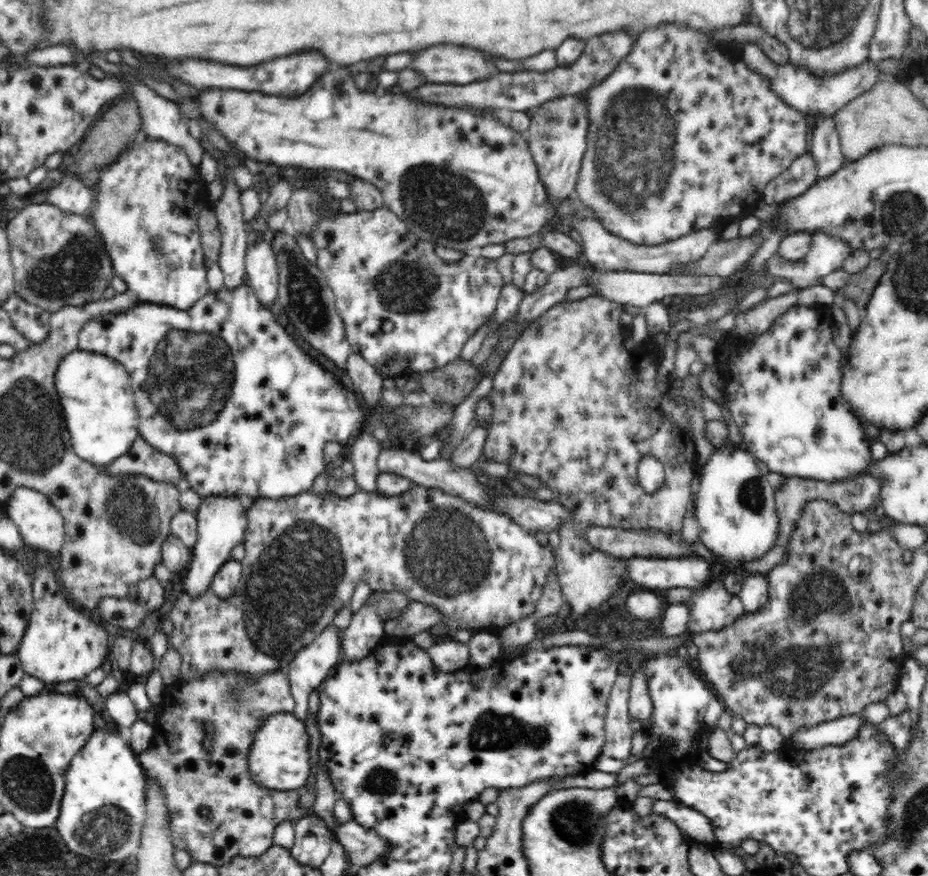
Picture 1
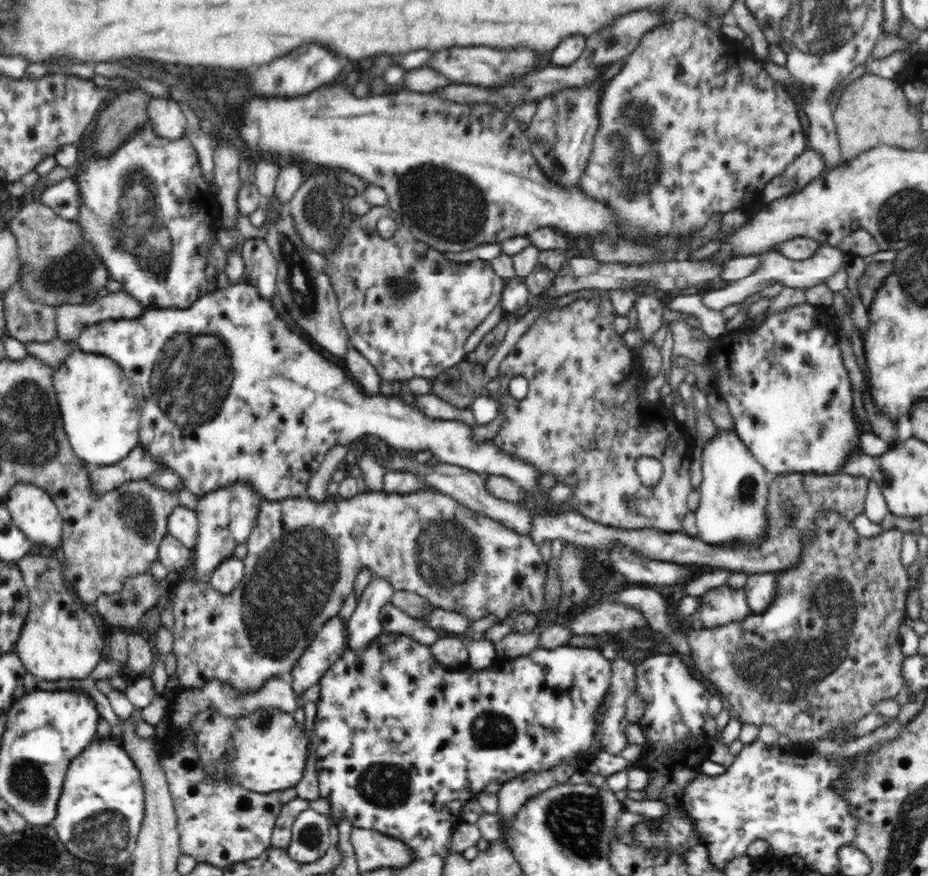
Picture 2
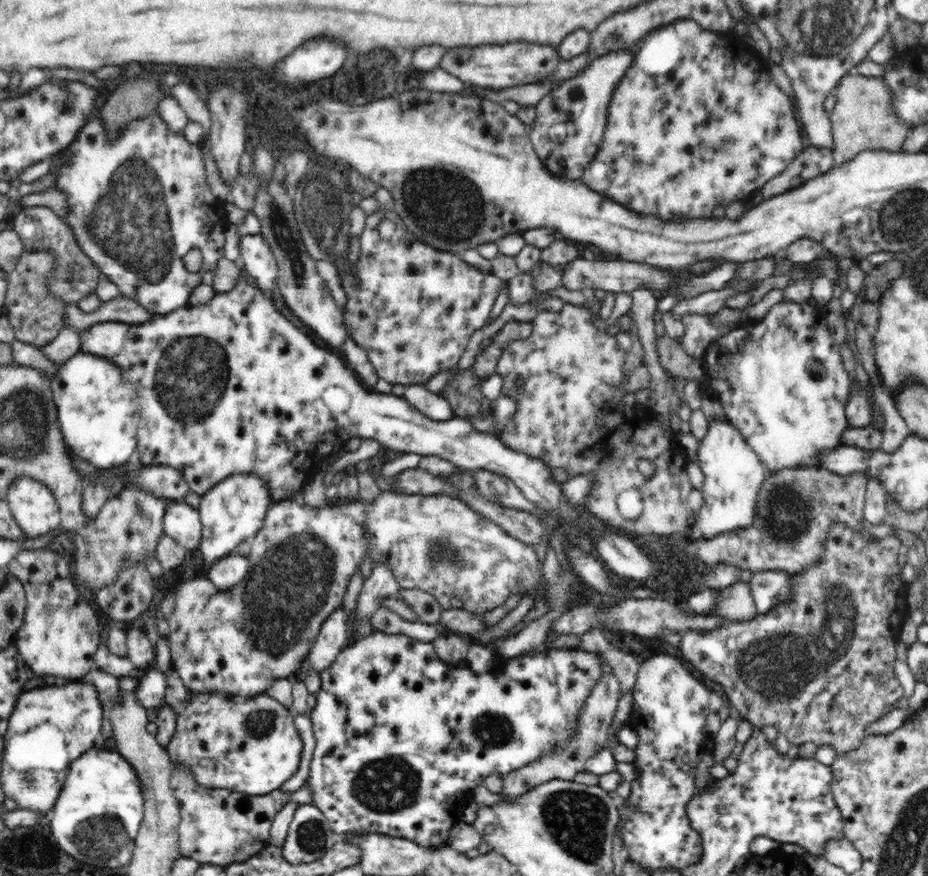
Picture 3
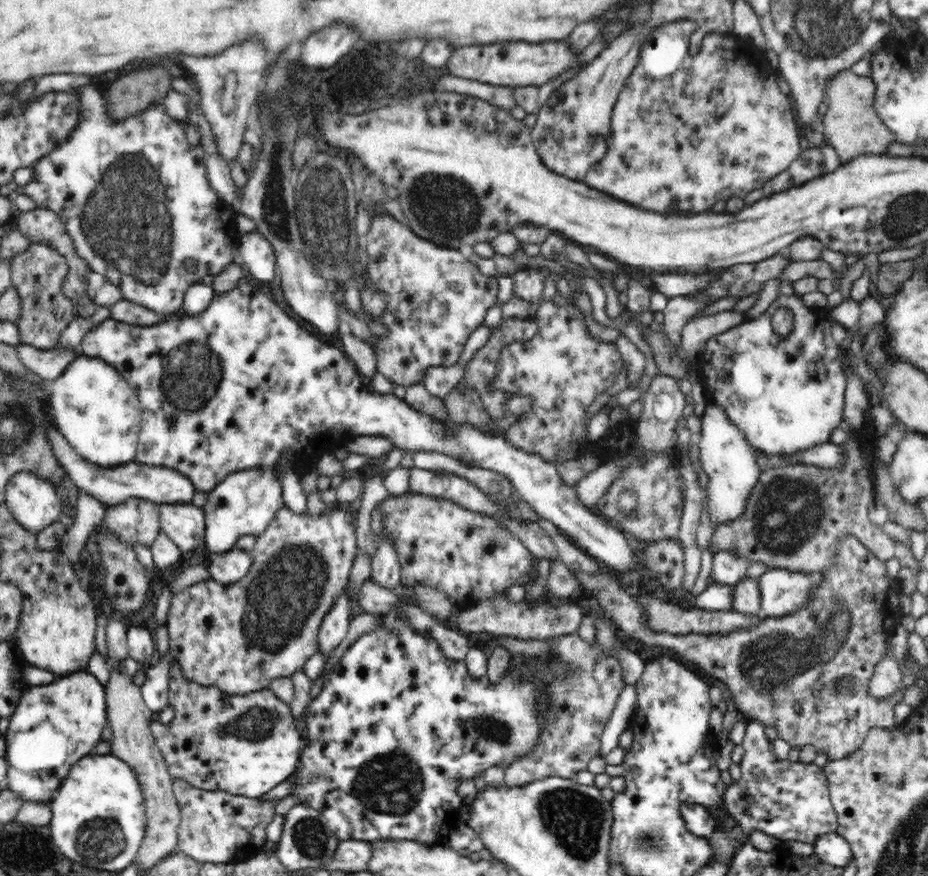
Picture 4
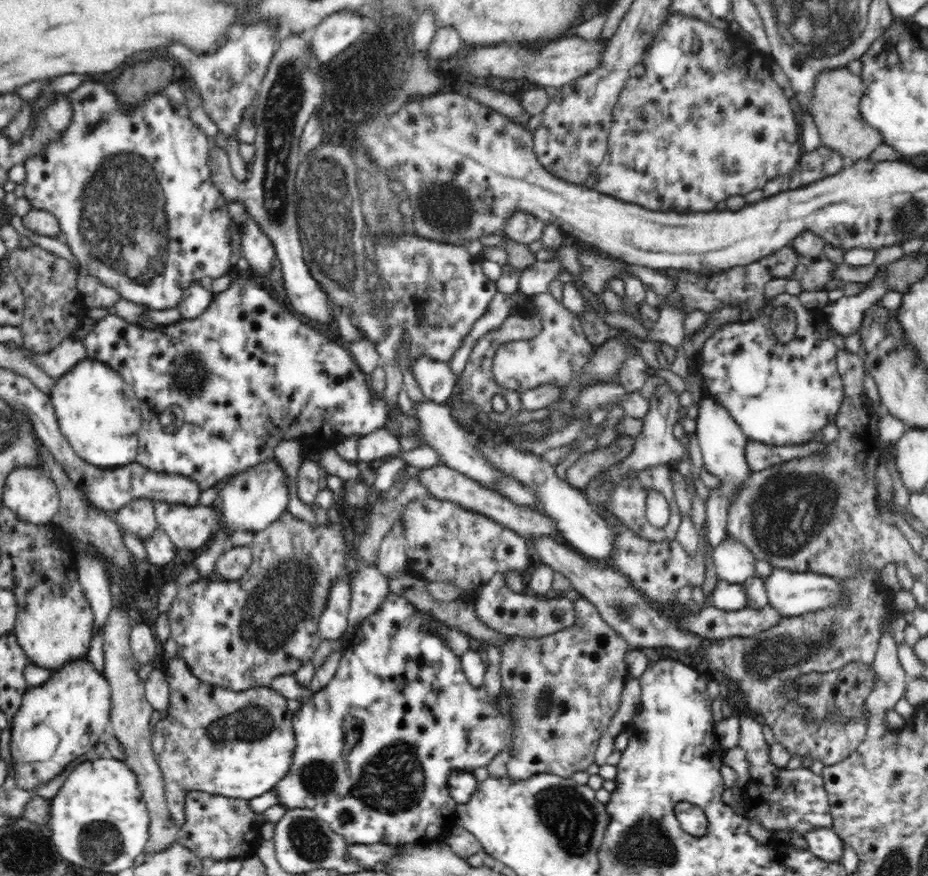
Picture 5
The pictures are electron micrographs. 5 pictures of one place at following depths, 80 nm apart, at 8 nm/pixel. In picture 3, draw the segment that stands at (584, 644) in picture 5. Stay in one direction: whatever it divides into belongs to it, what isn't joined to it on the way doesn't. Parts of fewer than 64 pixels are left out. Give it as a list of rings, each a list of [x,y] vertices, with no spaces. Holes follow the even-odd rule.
[[[606,664],[604,666],[604,678],[601,678],[592,689],[583,709],[577,716],[577,726],[579,726],[577,728],[577,737],[572,739],[567,749],[564,749],[561,753],[546,751],[537,761],[532,761],[519,769],[509,772],[503,778],[502,792],[500,793],[501,800],[512,803],[512,800],[524,796],[525,792],[530,792],[537,785],[544,784],[552,779],[572,781],[576,774],[584,771],[586,760],[607,746],[607,736],[611,729],[610,724],[615,716],[620,699],[620,684],[618,684],[618,679],[612,675],[610,666]]]

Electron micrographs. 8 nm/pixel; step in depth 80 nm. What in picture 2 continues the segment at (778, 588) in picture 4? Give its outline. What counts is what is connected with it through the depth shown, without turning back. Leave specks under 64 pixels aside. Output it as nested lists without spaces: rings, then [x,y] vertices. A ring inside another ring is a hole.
[[[775,573],[748,574],[747,578],[746,585],[742,590],[747,596],[752,614],[760,613],[768,608],[774,598]]]

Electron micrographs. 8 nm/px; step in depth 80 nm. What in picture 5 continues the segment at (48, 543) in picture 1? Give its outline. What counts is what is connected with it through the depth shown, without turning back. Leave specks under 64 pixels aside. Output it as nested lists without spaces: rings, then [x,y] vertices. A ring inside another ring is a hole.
[[[16,467],[5,478],[3,505],[28,524],[50,525],[59,512],[60,497],[47,470],[40,467]]]

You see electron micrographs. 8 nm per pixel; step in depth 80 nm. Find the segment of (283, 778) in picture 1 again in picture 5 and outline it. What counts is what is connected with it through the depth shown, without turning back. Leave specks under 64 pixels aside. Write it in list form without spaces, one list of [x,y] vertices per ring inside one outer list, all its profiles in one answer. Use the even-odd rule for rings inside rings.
[[[173,658],[167,667],[167,681],[170,684],[168,716],[158,719],[152,726],[151,741],[153,754],[163,774],[168,808],[178,826],[184,822],[186,792],[202,791],[249,802],[274,789],[288,774],[297,745],[293,732],[293,713],[288,708],[288,700],[270,687],[234,692],[232,689],[208,684],[192,675],[183,658]]]

